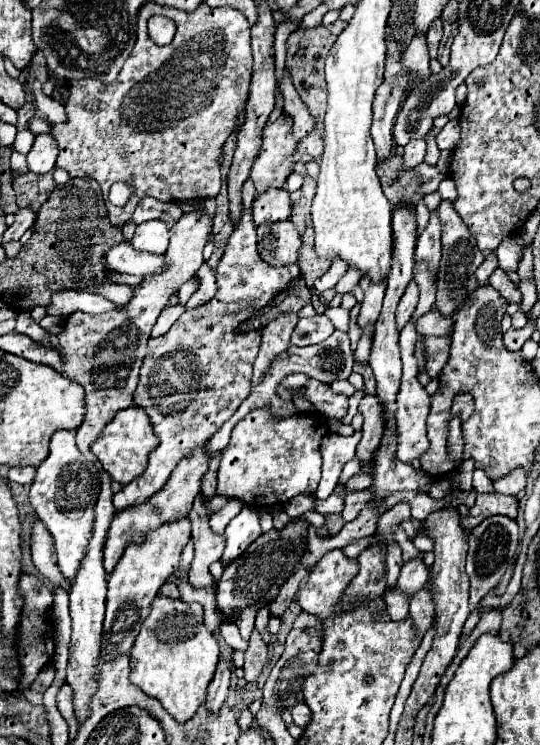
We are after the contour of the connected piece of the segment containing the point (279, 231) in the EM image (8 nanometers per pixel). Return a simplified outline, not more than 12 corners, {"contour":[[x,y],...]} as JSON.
{"contour":[[292,221],[258,227],[258,253],[272,267],[296,263]]}

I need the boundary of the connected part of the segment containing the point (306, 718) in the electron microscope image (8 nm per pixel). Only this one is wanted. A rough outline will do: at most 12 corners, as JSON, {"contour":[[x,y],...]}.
{"contour":[[298,703],[292,709],[294,725],[304,729],[310,723],[310,707]]}

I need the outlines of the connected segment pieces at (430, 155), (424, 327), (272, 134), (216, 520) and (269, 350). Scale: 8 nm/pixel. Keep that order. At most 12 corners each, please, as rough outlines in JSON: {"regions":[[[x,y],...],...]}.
{"regions":[[[434,129],[426,133],[424,163],[436,165],[440,149],[436,145]],[[436,309],[416,323],[418,333],[442,337],[452,331],[454,319]],[[292,123],[264,127],[262,153],[250,169],[256,195],[290,175]],[[232,499],[228,507],[210,517],[210,527],[222,535],[244,503]],[[284,313],[262,329],[252,387],[264,381],[276,357],[286,353],[296,313]]]}

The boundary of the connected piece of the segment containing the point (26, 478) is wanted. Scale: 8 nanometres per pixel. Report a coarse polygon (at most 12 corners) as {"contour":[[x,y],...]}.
{"contour":[[12,467],[8,481],[26,485],[34,481],[36,467]]}

